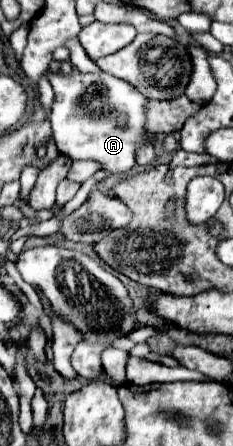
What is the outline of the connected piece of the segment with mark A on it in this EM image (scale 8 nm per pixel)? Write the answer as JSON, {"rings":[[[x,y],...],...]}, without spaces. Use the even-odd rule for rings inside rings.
{"rings":[[[49,70],[45,76],[55,92],[55,104],[49,120],[59,152],[69,156],[71,160],[97,160],[103,170],[109,170],[113,174],[131,172],[135,166],[135,150],[145,136],[143,124],[147,98],[143,98],[137,88],[131,88],[131,84],[111,74],[61,74]],[[91,86],[97,88],[97,94],[101,98],[99,118],[93,118],[93,114],[89,114],[81,106],[81,96],[85,96]]]}

